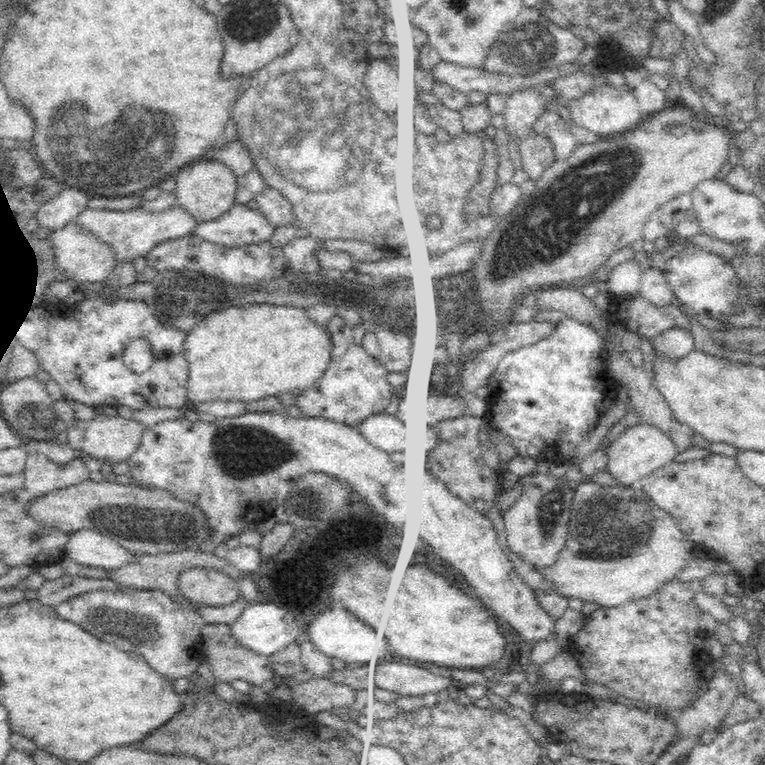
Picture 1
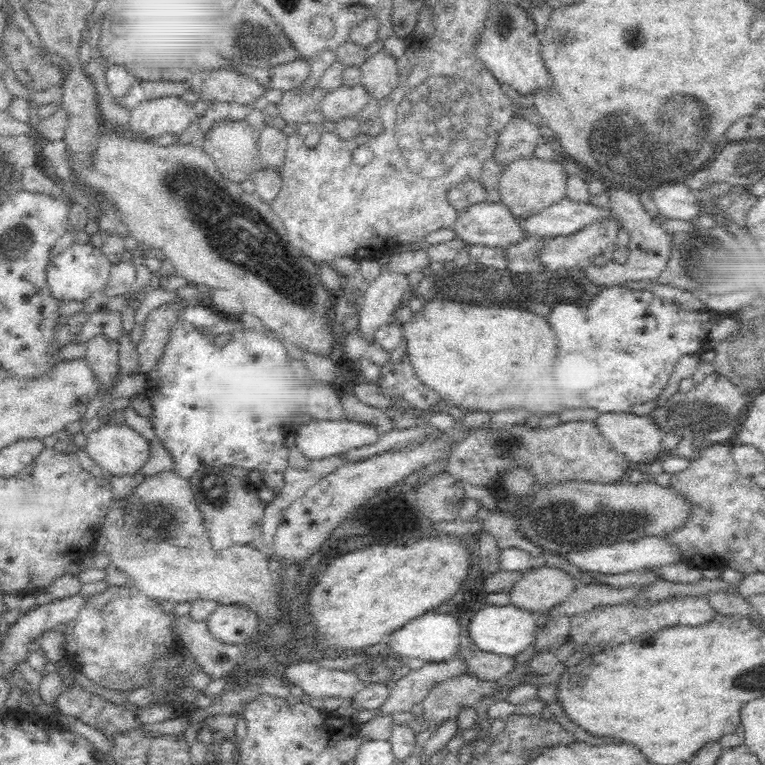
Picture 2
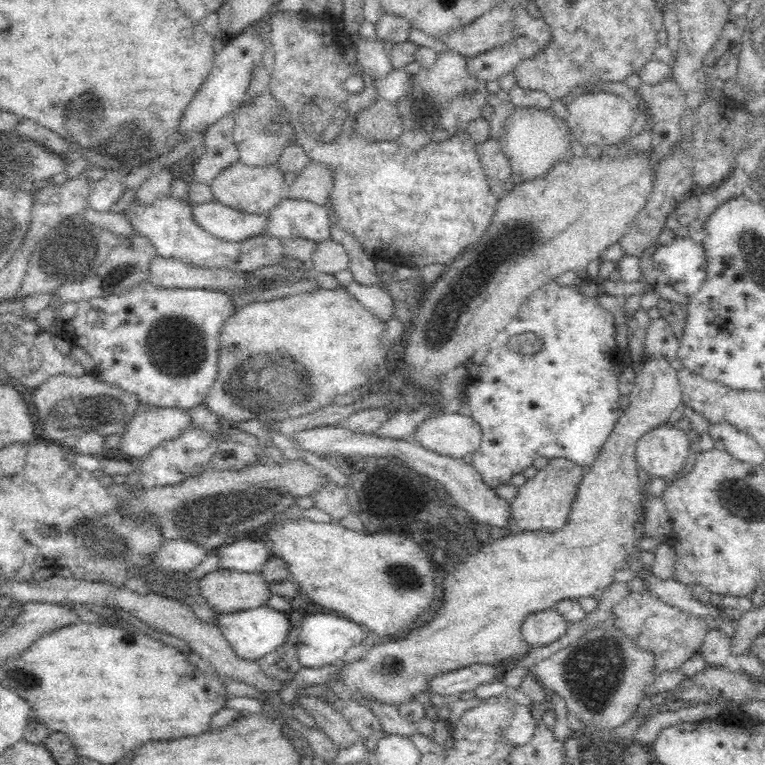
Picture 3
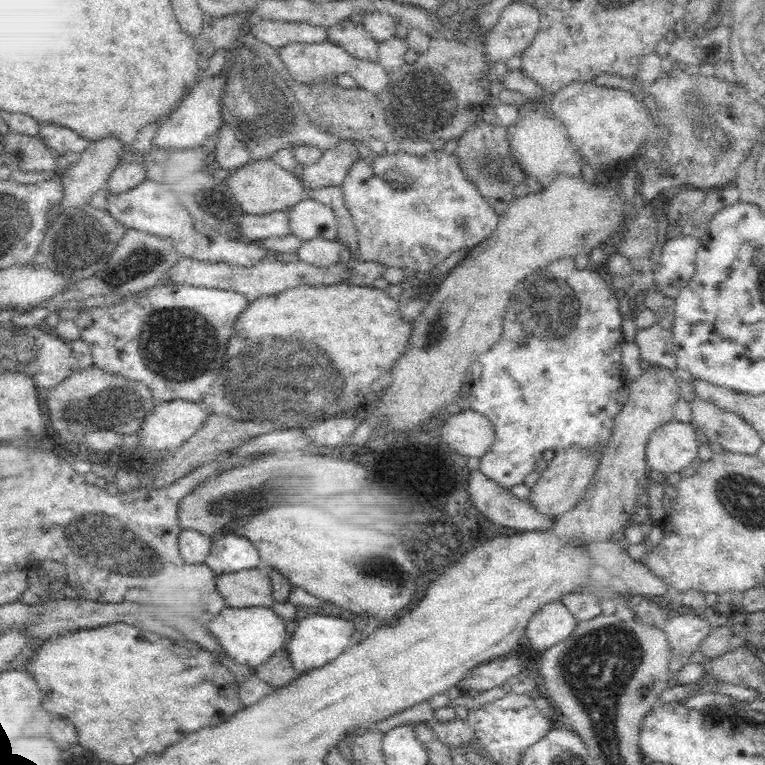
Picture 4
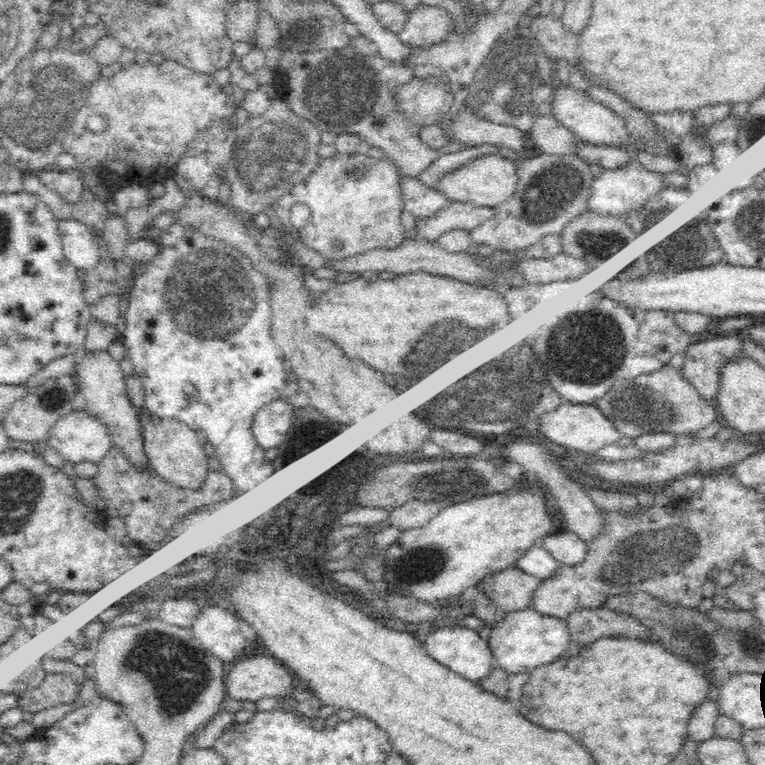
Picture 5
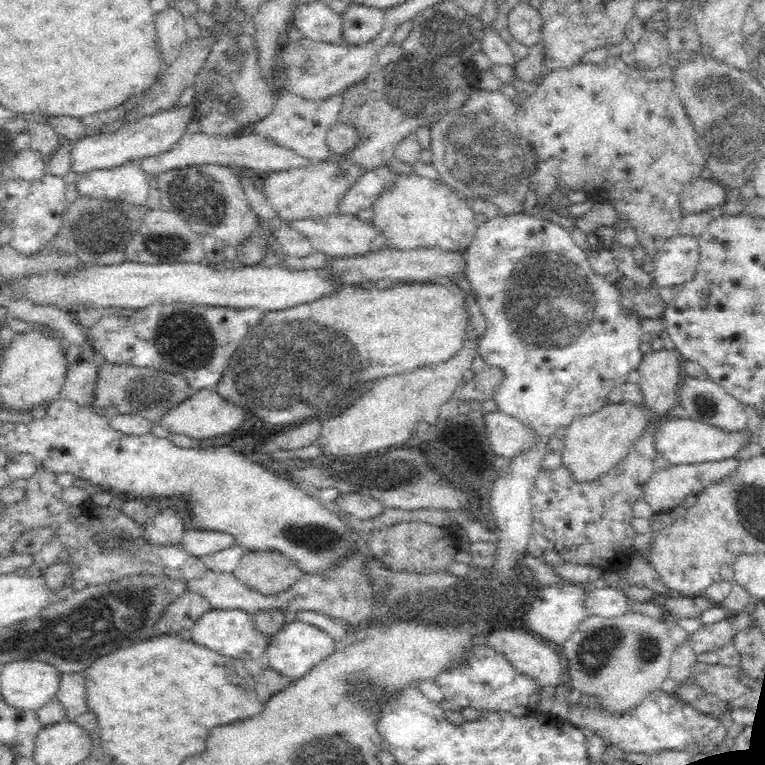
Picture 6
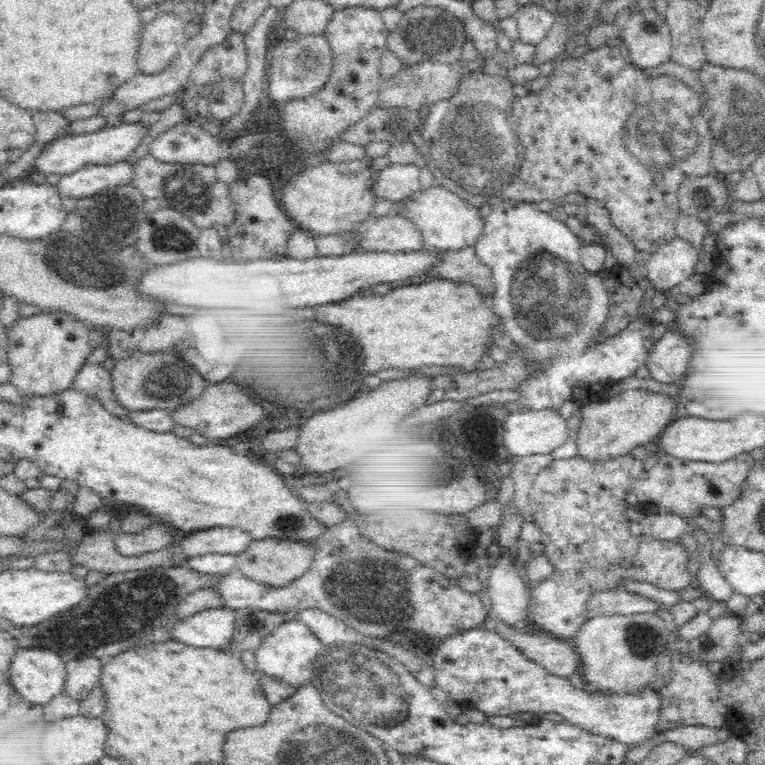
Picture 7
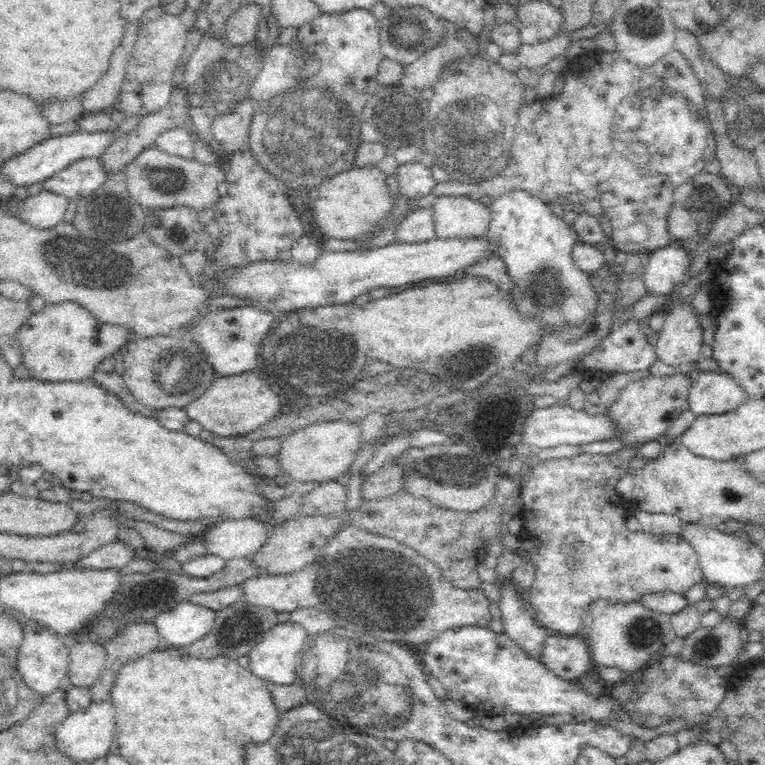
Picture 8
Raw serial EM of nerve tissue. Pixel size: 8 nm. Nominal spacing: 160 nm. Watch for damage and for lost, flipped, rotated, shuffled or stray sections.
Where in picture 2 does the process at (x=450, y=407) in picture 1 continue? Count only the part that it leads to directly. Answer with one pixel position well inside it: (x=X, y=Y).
(x=357, y=412)

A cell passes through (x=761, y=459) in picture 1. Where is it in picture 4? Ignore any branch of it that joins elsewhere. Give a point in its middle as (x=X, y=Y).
(x=736, y=435)

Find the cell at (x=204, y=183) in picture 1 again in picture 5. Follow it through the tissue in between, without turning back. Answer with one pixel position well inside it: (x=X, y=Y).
(x=487, y=182)

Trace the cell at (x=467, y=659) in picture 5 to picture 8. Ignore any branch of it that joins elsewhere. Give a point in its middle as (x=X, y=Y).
(x=273, y=659)

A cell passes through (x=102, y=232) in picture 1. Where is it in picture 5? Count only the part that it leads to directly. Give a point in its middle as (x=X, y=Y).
(x=431, y=227)

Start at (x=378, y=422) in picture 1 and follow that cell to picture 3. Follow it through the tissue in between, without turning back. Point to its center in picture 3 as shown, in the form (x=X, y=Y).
(x=455, y=435)

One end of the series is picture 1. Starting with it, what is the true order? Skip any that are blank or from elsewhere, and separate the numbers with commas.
1, 2, 3, 4, 5, 6, 7, 8

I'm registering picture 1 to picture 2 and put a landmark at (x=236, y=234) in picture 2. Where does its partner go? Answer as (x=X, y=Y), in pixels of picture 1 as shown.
(x=534, y=234)

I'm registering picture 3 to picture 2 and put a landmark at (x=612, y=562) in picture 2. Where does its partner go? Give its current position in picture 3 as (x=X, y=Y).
(x=152, y=562)

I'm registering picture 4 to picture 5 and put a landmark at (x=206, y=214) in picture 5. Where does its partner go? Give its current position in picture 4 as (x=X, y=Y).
(x=551, y=224)

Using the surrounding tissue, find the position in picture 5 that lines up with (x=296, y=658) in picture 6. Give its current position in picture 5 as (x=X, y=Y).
(x=473, y=665)

